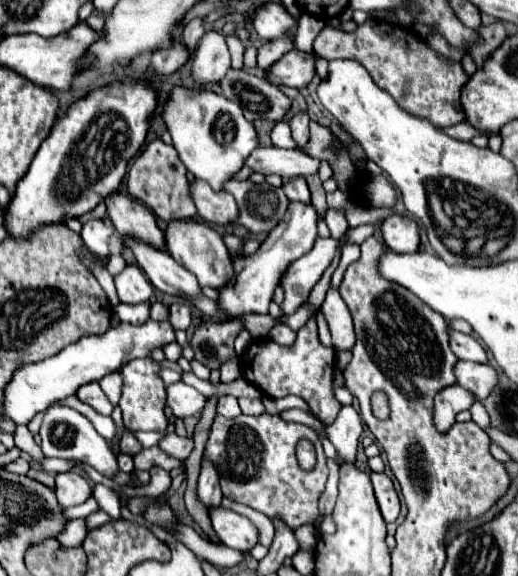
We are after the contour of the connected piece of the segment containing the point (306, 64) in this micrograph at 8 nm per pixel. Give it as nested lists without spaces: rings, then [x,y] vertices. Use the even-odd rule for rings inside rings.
[[[292,48],[272,68],[268,68],[268,74],[274,84],[306,88],[316,74],[316,56],[314,52],[302,52],[298,48]]]

